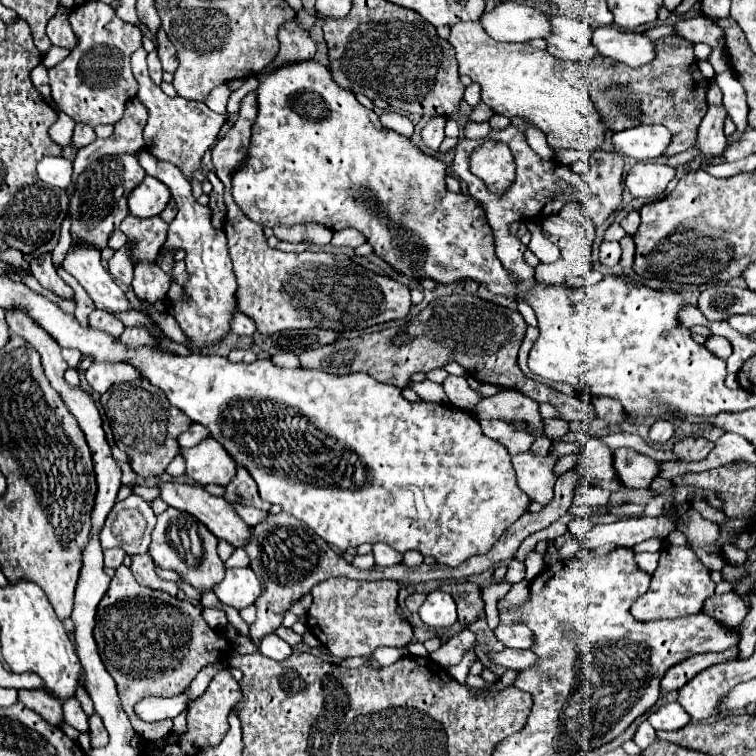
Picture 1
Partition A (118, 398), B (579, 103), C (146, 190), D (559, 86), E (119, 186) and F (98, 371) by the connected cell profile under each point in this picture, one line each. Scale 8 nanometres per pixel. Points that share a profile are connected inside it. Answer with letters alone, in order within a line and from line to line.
A
B D
C
E
F

